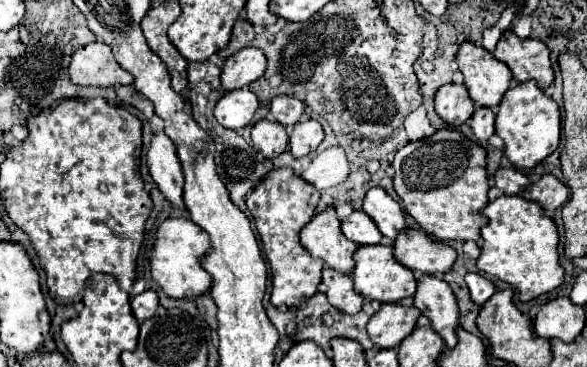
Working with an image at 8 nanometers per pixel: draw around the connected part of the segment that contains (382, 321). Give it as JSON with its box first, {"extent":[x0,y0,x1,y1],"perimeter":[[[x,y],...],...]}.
{"extent":[368,304,420,348],"perimeter":[[[382,304],[380,310],[368,322],[368,334],[378,348],[398,348],[400,342],[410,336],[420,316],[418,308],[406,308],[400,304]]]}

